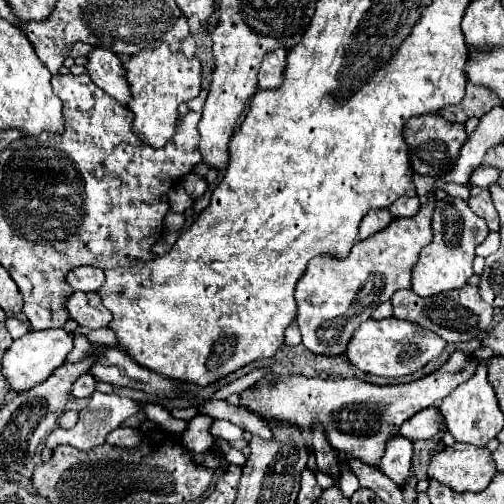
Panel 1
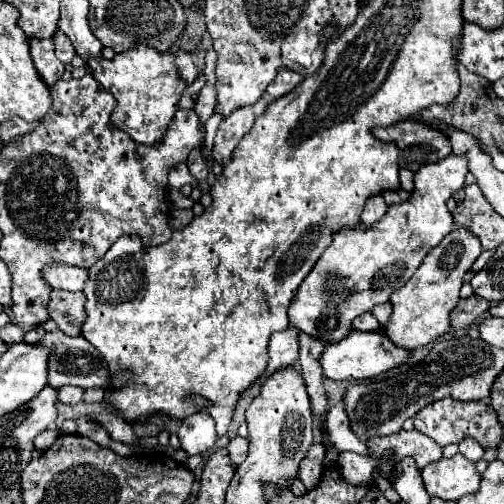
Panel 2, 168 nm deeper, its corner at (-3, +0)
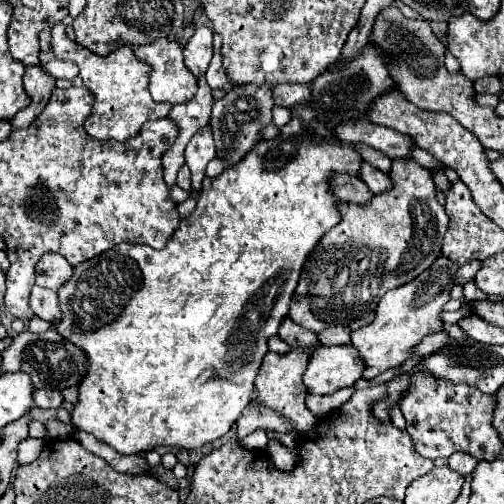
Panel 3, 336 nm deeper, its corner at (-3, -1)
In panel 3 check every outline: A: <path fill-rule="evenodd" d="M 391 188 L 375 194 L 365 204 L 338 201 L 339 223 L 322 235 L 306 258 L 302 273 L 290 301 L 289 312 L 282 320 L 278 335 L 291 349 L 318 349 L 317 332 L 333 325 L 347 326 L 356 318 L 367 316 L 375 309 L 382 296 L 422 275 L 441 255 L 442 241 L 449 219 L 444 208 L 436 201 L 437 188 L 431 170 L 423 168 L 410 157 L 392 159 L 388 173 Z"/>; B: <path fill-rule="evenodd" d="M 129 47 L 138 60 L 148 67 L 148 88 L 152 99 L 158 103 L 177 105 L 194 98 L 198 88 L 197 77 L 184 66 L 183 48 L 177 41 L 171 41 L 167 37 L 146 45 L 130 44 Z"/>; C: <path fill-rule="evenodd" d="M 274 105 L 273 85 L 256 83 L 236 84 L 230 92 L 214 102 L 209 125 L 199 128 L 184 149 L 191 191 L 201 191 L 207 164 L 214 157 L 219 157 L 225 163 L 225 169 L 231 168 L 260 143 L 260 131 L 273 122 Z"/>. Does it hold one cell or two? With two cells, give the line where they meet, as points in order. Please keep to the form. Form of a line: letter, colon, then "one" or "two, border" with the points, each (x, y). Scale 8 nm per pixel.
A: two, border (287, 315), (296, 323), (316, 333)
B: one
C: two, border (209, 125), (212, 141), (217, 156)

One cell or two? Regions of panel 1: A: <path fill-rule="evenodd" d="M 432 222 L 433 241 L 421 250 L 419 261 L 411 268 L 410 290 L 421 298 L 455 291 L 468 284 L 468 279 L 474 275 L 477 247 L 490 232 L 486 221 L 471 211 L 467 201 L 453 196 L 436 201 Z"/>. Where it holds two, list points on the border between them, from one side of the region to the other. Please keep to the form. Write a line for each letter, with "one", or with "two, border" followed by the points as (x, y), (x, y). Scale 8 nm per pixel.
A: one

